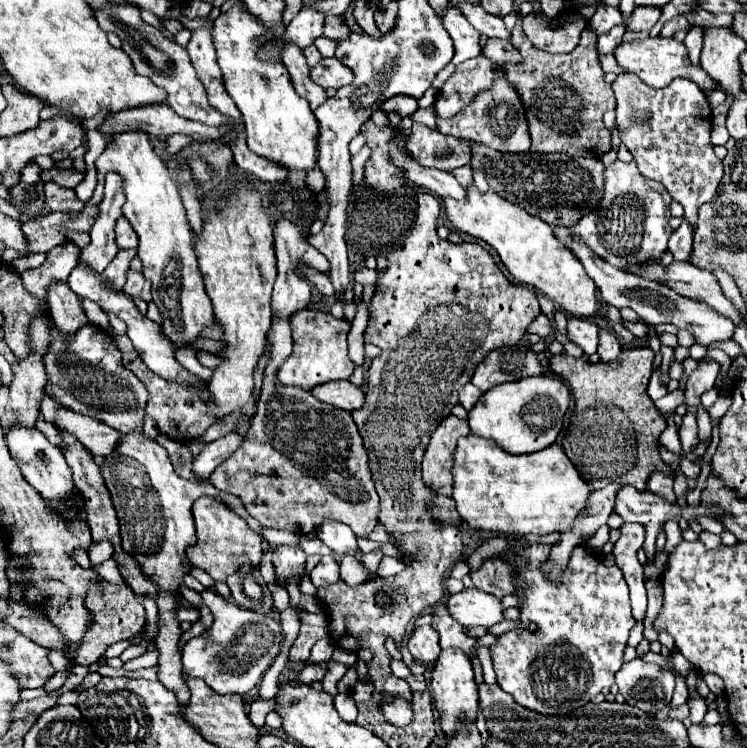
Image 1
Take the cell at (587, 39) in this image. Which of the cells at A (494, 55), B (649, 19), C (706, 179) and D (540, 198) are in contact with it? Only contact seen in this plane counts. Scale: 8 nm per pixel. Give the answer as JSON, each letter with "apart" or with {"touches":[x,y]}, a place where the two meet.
{"A":{"touches":[517,53]},"B":"apart","C":{"touches":[614,97]},"D":{"touches":[565,153]}}

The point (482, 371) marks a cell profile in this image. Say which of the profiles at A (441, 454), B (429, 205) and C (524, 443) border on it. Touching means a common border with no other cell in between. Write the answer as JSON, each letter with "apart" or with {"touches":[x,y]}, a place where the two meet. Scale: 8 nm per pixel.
{"A":"apart","B":{"touches":[488,352]},"C":{"touches":[513,381]}}

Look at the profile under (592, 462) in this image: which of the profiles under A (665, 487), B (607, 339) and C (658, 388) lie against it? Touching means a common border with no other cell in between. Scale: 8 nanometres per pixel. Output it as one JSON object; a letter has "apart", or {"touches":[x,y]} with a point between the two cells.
{"A":{"touches":[654,472]},"B":{"touches":[611,361]},"C":{"touches":[647,387]}}

